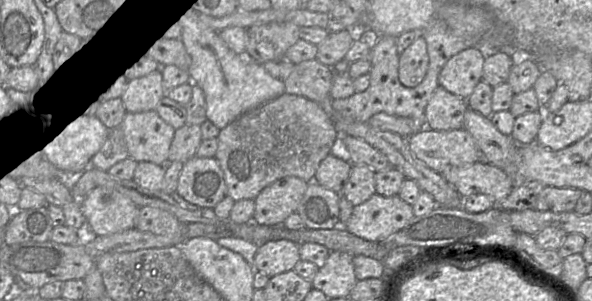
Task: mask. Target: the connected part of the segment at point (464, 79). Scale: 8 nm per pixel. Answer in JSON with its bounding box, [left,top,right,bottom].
[439,48,486,100]

